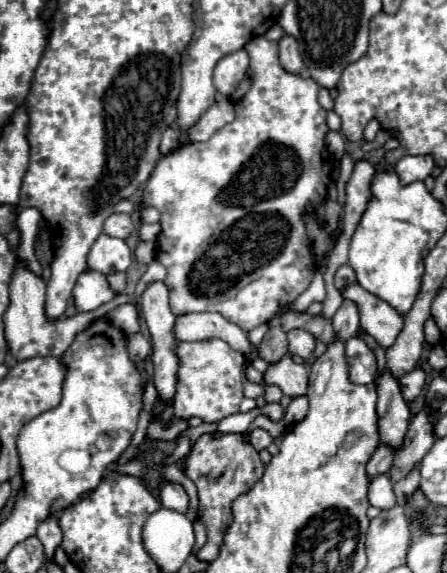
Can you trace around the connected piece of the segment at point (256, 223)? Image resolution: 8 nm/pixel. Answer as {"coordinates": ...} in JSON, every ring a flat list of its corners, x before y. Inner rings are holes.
{"coordinates":[[264,36,252,38,244,48,248,50,248,56,250,56,252,88,250,88,250,92,244,98,236,100,236,104,234,104,234,112,236,112,234,122,230,122,224,128,220,128,206,142,182,144,174,152,162,156,158,160,156,168,152,170,146,186,144,186,144,202,148,206,158,208,160,214,162,214,162,218,160,218,162,232,158,236,158,260,168,270,168,276,166,276,164,284,168,286,168,292,170,292,170,308,172,308,172,312,174,314,184,314,184,312,218,312,226,320,230,320,232,324,236,324,236,326,240,326,242,330,248,332,248,330,256,328,258,324,270,322,280,310,284,310,286,306,290,306,294,302,294,298,298,294,302,294,308,288,308,284,312,282,314,272,316,272,316,262,314,262,312,252,308,248,308,238,304,238,304,226,306,226,306,218,308,218,306,210,312,204,322,204,322,200,326,198,326,188,330,184,330,174,332,174,332,167,335,166,335,160,333,155,326,150,326,146,324,146,324,136,328,132,328,126,326,126,326,110,318,104,318,84,312,78,306,78,302,74,290,74,290,72,286,72,280,66,280,62,278,62,278,44,266,40]]}

